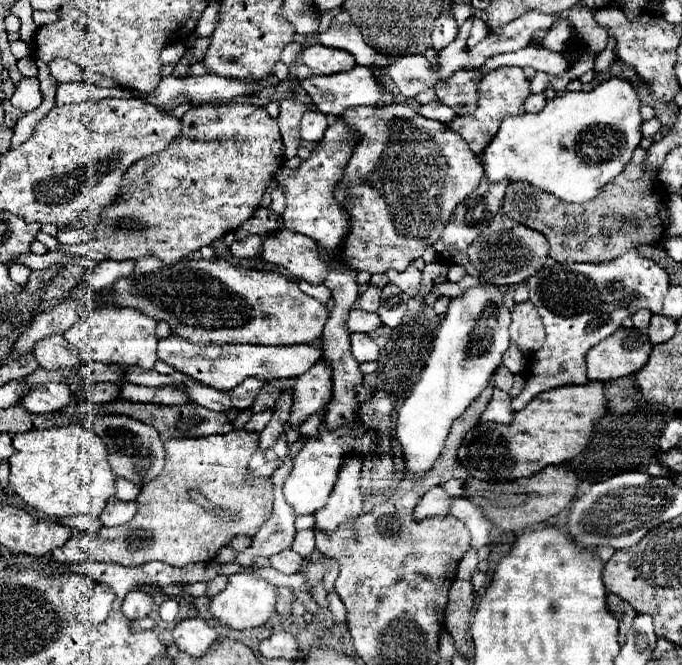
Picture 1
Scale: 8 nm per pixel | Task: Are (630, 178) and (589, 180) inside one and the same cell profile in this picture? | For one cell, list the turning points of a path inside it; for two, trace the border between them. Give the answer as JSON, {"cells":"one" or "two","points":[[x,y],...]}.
{"cells":"two","points":[[573,203],[584,203],[597,198],[600,190],[604,190],[610,182],[613,182],[624,171],[624,166],[631,161],[634,151]]}

